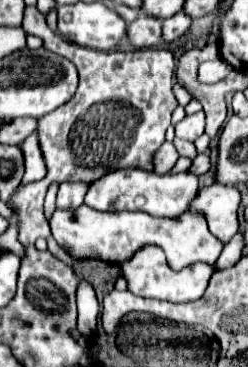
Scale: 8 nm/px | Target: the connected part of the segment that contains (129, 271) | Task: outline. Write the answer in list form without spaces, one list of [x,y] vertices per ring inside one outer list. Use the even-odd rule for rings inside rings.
[[[145,246],[143,250],[137,250],[127,262],[117,264],[121,268],[121,276],[127,280],[127,288],[135,296],[145,296],[145,298],[157,298],[157,300],[169,300],[169,302],[191,302],[201,298],[207,290],[207,282],[213,274],[213,266],[205,262],[191,264],[179,272],[173,272],[167,268],[165,254],[159,250],[159,246]]]

